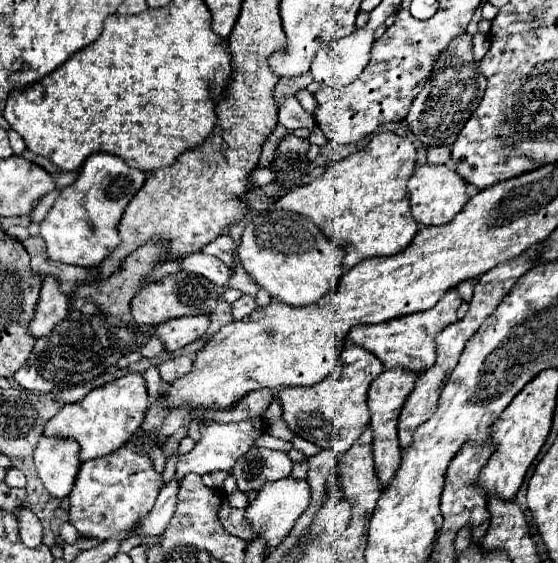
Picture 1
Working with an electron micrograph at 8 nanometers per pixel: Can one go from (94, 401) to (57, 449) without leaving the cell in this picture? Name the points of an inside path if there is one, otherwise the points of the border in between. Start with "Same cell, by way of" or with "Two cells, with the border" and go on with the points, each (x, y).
Two cells, with the border (43, 435), (54, 436), (55, 438), (60, 439), (73, 439), (76, 443), (78, 443), (78, 447), (80, 447), (80, 459), (82, 460), (82, 462)

